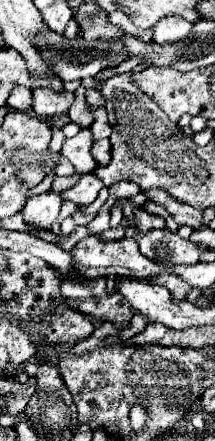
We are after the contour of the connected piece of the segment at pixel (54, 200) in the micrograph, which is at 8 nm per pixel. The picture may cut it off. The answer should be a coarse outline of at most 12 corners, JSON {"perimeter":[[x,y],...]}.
{"perimeter":[[56,192],[32,196],[22,208],[24,222],[48,230],[62,200]]}

